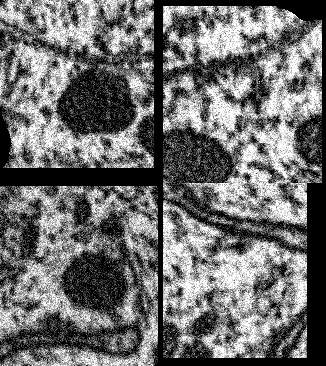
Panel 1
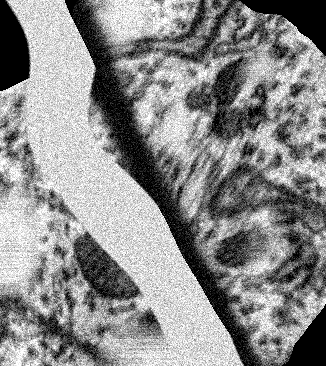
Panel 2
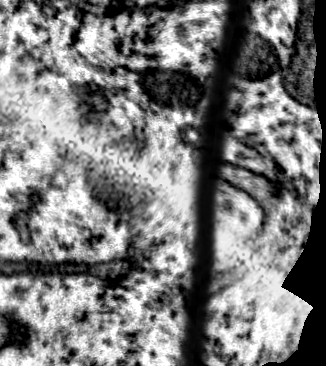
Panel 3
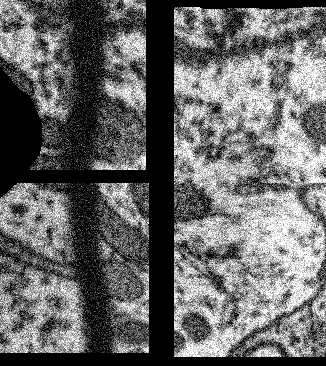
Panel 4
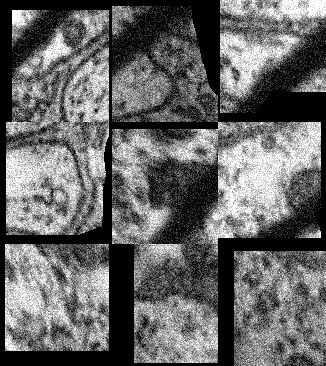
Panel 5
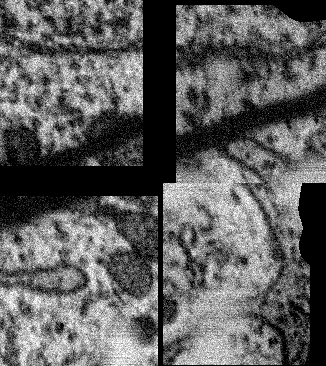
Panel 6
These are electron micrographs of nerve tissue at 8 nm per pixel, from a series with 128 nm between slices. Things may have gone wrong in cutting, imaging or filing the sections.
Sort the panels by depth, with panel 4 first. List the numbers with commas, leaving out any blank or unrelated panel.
4, 6, 5, 3, 2, 1

